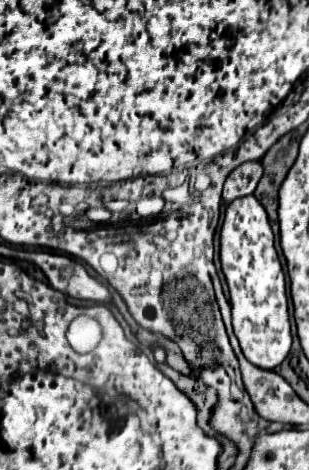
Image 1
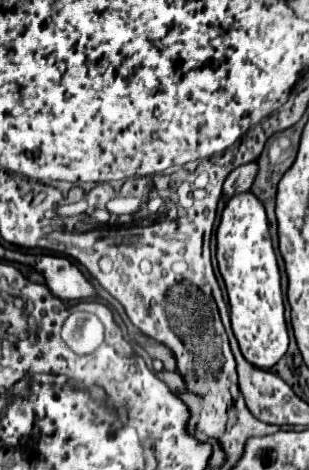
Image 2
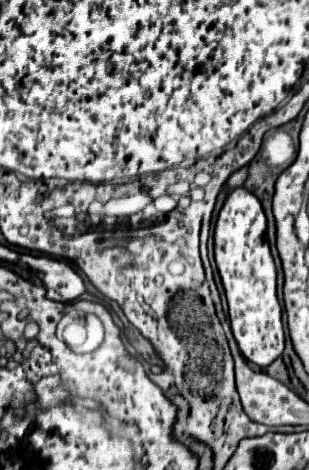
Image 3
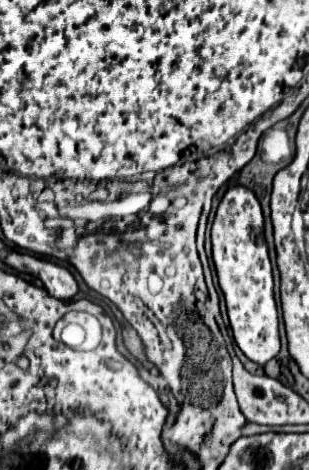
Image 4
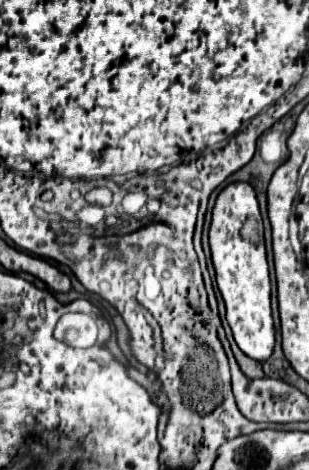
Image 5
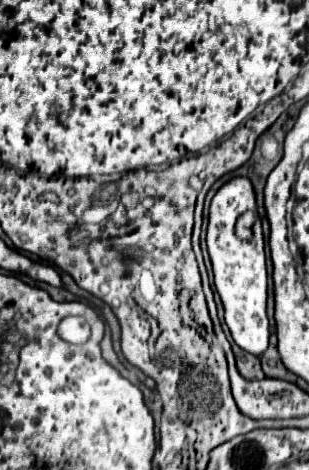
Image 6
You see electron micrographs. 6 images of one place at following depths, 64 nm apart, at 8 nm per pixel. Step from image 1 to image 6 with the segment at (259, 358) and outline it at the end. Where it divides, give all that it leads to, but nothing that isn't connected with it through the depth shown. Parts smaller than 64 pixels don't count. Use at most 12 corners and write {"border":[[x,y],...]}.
{"border":[[248,178],[212,198],[206,242],[226,324],[242,350],[270,344],[260,219],[236,220],[256,210]]}

